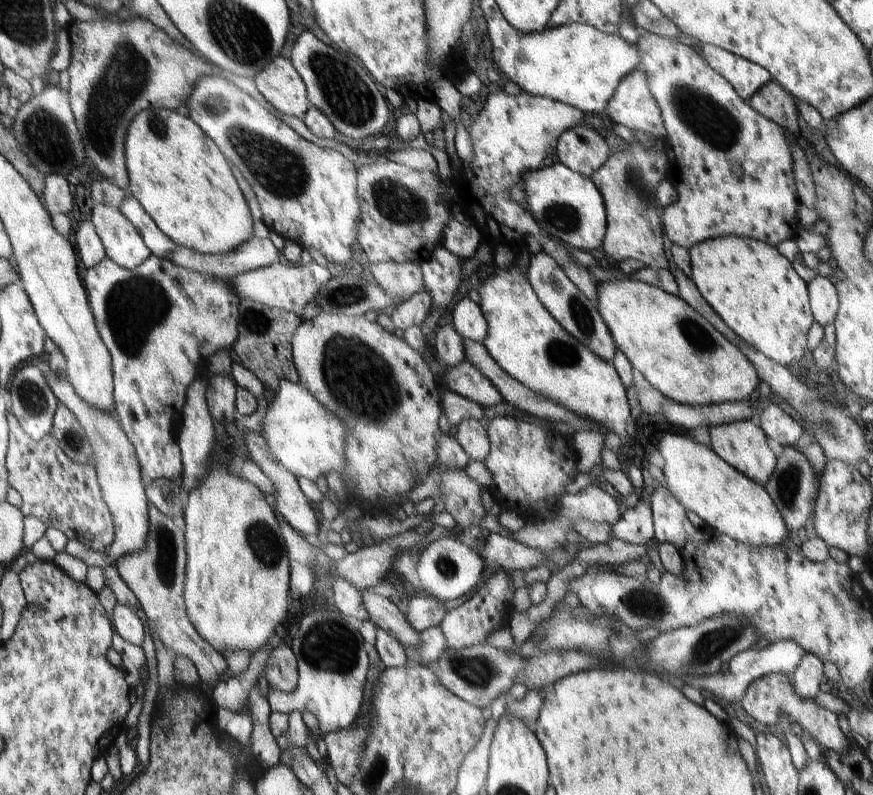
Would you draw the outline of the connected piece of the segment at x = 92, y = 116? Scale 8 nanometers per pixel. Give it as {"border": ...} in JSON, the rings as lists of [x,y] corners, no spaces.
{"border":[[[142,18],[121,20],[122,24],[98,20],[97,22],[72,21],[67,26],[67,34],[72,42],[72,60],[67,68],[70,77],[68,90],[69,104],[75,119],[75,126],[81,137],[86,156],[92,160],[94,168],[105,180],[124,190],[131,197],[130,182],[125,160],[125,139],[132,120],[144,110],[162,108],[176,111],[187,103],[192,86],[203,75],[220,75],[204,59],[189,52],[169,38],[160,28]]]}

